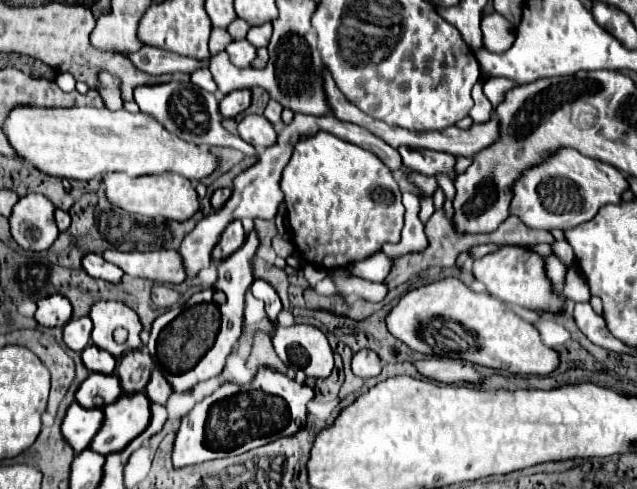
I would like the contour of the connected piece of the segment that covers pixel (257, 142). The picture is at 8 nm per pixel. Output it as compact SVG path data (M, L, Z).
M245 115L239 123L239 135L251 143L257 151L267 149L269 145L275 145L277 133L273 125L263 115Z

